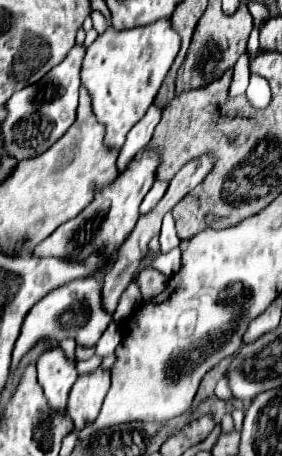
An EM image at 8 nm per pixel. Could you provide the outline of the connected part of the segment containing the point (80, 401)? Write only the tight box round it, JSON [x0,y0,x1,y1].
[67,368,109,430]

